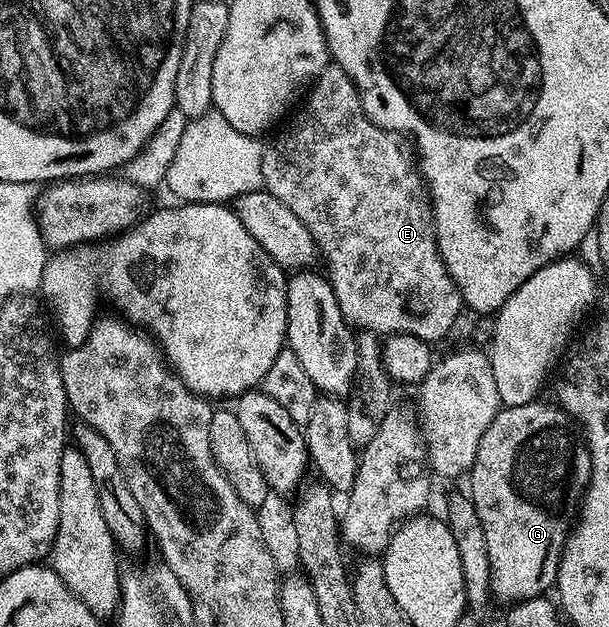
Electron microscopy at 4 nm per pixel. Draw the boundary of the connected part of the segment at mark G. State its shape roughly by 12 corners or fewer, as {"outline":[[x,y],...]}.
{"outline":[[555,403],[501,407],[472,463],[492,595],[555,585],[592,459]]}

